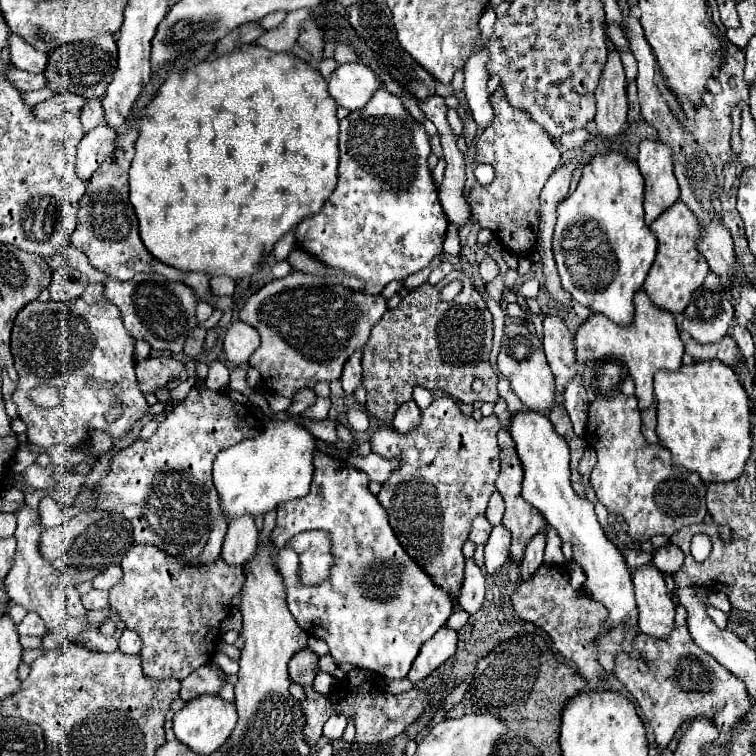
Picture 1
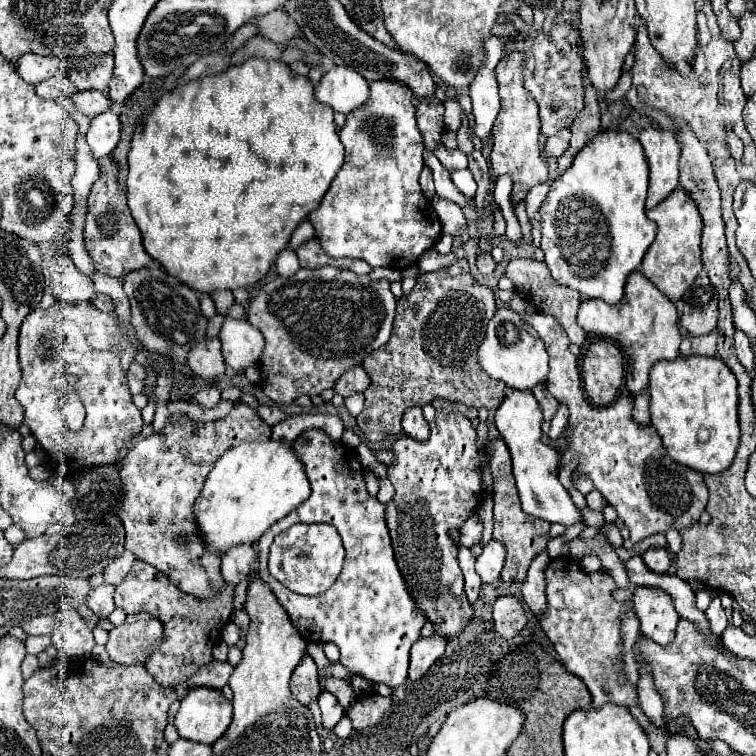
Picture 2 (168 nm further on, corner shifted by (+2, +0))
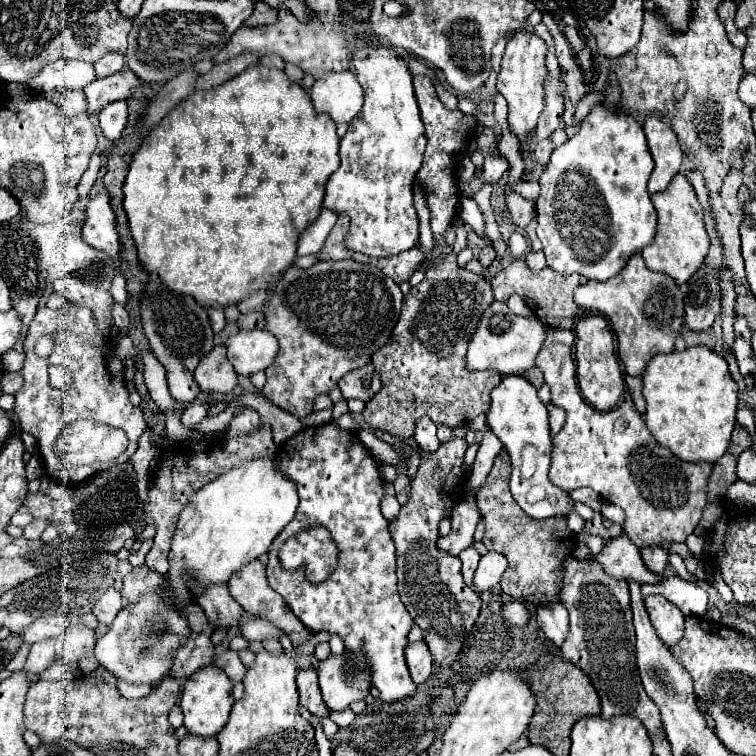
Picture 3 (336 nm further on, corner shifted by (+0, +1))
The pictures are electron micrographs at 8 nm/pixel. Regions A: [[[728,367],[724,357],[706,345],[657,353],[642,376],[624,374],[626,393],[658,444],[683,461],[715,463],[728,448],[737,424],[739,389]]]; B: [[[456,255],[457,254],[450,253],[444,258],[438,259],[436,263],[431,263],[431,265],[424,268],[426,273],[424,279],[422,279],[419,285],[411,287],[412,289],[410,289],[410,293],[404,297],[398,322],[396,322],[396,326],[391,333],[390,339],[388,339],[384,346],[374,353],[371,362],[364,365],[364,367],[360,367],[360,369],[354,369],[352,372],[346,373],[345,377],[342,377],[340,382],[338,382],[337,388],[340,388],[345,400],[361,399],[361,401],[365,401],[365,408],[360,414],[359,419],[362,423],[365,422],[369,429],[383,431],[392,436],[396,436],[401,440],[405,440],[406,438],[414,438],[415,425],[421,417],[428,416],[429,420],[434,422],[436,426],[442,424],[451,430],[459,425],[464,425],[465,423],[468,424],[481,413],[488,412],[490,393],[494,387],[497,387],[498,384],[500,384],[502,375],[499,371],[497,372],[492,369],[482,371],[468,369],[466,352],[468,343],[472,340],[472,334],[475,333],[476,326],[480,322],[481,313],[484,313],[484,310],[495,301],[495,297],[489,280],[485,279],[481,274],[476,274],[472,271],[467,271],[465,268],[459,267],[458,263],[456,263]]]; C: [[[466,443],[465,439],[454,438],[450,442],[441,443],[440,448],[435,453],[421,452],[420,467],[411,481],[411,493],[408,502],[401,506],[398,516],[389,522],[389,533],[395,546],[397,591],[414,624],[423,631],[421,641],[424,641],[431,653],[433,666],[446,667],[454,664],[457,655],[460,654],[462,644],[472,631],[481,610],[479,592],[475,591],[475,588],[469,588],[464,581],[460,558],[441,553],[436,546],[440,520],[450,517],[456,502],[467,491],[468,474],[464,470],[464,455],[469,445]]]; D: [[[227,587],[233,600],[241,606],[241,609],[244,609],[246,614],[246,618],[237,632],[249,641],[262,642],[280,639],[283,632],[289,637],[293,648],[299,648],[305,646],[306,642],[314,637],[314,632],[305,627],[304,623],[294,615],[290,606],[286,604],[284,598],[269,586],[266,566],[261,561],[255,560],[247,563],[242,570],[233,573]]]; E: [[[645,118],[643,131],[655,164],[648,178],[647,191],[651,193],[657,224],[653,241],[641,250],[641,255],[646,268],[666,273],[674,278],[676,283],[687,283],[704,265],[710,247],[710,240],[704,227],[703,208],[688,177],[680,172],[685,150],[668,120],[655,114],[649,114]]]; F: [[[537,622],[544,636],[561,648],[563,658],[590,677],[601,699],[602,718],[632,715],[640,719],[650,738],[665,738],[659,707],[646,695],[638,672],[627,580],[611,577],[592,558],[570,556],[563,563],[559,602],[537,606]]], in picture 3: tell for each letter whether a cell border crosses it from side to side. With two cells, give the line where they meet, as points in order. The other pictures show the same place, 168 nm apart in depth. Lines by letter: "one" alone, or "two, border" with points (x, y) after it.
A: two, border (641, 376), (642, 395), (645, 403), (644, 413)
B: two, border (371, 362), (379, 375), (381, 387), (365, 402)
C: one
D: two, border (246, 615), (269, 620), (283, 631)
E: two, border (679, 171), (663, 190), (651, 194)
F: two, border (559, 601), (568, 613), (568, 632), (561, 647)

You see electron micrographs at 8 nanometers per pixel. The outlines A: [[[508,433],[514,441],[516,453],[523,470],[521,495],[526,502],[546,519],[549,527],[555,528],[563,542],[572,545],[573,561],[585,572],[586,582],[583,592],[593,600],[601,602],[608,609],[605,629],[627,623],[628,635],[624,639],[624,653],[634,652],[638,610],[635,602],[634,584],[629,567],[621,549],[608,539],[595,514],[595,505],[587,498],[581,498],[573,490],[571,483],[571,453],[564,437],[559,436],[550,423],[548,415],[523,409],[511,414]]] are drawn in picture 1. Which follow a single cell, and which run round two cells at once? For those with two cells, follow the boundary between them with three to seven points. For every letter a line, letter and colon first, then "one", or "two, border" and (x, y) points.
A: one

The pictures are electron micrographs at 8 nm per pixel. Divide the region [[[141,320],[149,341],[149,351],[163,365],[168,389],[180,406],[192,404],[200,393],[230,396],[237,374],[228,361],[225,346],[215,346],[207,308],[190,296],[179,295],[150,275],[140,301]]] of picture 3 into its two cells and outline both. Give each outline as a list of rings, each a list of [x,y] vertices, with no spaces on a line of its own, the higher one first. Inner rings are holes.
[[[150,275],[140,301],[140,309],[149,351],[164,367],[169,392],[180,406],[192,404],[201,393],[194,380],[196,366],[215,347],[207,308],[190,296],[172,292],[157,276]]]
[[[219,345],[212,348],[212,352],[204,356],[194,371],[194,380],[202,393],[218,393],[230,396],[237,384],[237,374],[230,361],[228,361],[225,346]]]

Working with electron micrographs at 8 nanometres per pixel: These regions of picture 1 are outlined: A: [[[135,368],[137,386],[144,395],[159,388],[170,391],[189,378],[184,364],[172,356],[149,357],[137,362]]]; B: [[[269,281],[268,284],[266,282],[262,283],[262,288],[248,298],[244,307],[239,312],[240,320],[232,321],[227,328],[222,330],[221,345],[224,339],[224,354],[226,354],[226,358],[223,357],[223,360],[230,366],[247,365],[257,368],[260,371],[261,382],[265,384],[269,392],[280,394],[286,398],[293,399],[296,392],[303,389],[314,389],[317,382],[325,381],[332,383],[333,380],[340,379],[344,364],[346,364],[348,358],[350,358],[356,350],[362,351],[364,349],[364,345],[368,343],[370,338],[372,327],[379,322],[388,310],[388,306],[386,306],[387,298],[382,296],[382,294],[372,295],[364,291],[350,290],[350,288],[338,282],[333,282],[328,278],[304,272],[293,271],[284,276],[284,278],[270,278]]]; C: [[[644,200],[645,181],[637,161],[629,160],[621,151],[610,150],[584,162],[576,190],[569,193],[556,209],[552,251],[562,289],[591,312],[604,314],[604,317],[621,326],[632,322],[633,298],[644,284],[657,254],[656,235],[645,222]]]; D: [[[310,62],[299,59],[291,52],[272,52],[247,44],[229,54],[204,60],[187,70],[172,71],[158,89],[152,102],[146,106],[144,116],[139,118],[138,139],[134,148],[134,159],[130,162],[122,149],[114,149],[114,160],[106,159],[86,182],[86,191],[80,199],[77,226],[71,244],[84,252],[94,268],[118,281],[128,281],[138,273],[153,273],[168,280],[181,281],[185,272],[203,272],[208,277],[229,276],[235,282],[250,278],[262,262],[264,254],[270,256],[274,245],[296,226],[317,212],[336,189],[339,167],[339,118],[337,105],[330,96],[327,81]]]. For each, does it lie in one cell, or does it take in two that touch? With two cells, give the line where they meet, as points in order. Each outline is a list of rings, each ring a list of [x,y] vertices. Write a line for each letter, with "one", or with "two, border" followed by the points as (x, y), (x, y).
A: one
B: two, border (240, 320), (251, 325), (257, 331), (260, 338), (259, 345), (249, 356), (248, 365)
C: one
D: two, border (131, 162), (128, 169), (128, 198), (137, 219), (139, 237), (155, 257), (183, 272)

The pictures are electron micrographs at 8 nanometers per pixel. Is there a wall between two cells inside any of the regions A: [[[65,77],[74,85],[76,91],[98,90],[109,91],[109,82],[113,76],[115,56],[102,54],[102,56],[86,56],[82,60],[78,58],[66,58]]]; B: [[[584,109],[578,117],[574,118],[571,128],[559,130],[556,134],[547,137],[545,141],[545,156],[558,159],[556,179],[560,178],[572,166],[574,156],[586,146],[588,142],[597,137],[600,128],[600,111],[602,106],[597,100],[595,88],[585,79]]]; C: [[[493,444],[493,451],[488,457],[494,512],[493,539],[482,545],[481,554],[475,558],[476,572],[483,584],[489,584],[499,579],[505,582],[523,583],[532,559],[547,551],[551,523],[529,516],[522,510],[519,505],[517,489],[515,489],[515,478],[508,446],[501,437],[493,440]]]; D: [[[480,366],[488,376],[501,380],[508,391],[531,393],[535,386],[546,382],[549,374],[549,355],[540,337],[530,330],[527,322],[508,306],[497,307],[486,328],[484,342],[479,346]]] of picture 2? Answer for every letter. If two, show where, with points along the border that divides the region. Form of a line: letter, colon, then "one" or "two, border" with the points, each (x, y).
A: one
B: two, border (569, 128), (570, 136), (567, 147), (556, 158)
C: two, border (493, 539), (499, 540), (505, 549), (500, 578)
D: one

